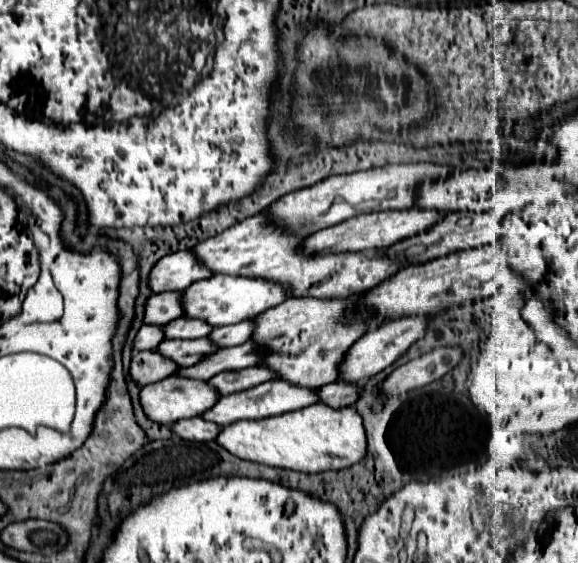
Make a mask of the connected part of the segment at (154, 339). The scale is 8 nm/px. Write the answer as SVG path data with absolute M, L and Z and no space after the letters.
M141 326L133 338L133 352L139 350L155 350L155 346L163 340L161 326Z

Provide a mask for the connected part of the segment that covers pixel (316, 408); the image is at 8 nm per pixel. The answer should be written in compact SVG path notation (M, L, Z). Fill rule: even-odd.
M319 402L279 416L233 422L231 426L223 426L219 430L215 442L237 458L297 472L325 472L349 468L365 456L367 448L363 420L355 408L349 406L343 410L331 410L331 406L323 406Z

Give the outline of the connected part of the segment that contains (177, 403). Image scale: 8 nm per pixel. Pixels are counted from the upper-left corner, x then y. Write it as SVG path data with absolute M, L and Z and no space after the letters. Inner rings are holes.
M171 376L171 378L159 380L155 384L143 386L139 398L141 398L143 412L149 420L169 426L177 420L203 414L203 410L207 410L207 406L211 406L211 402L215 402L215 398L219 398L219 394L211 394L211 390L207 390L205 382L195 382L191 378L173 378Z

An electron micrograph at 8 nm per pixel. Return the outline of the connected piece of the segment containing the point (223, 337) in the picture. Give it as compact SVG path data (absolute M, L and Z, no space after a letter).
M243 320L231 326L219 326L213 328L211 334L207 336L207 340L211 340L215 346L225 348L225 346L237 346L243 344L251 338L251 330L253 330L253 322L251 320Z

